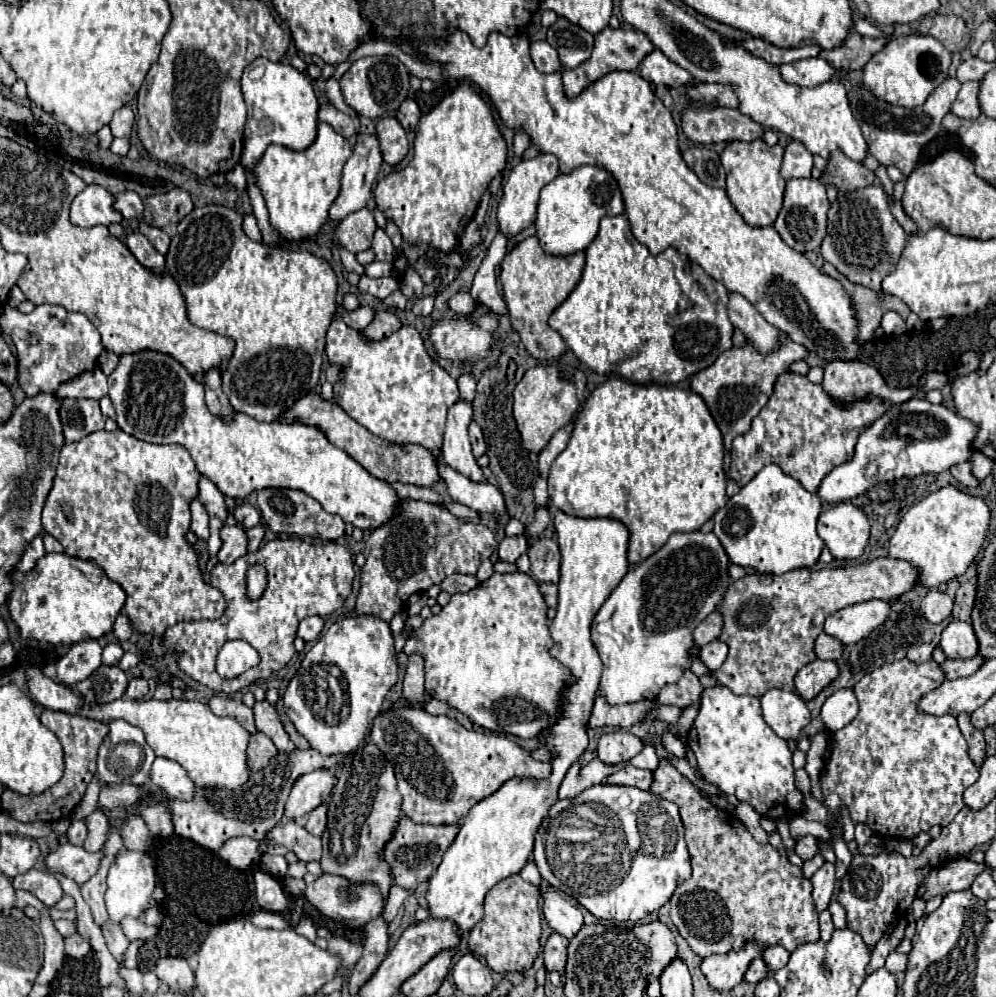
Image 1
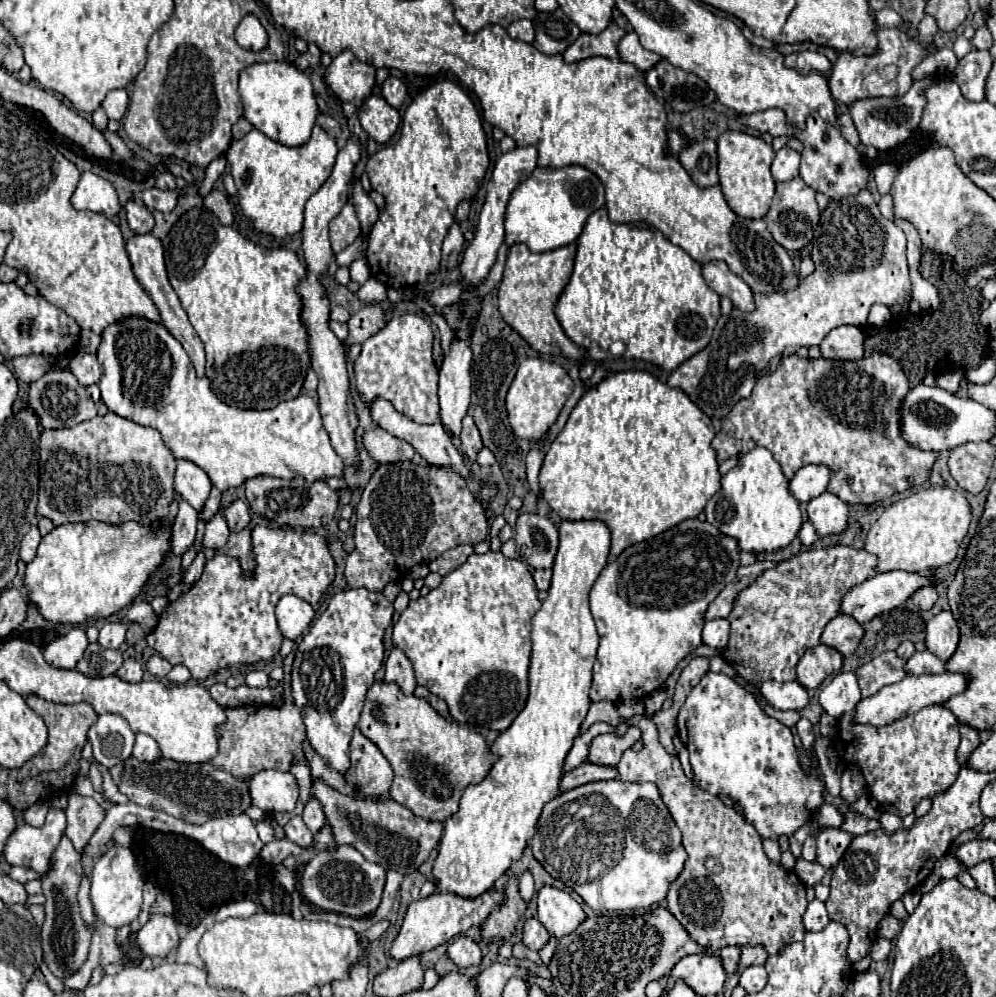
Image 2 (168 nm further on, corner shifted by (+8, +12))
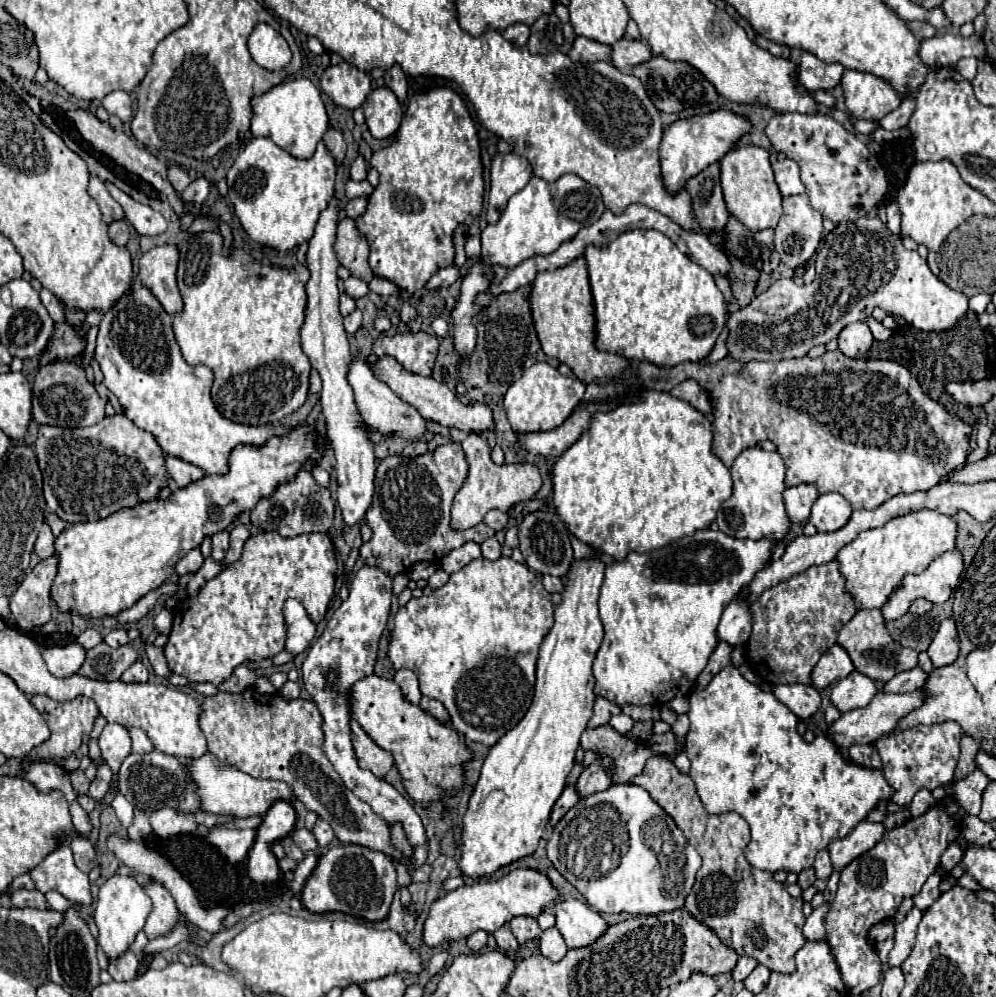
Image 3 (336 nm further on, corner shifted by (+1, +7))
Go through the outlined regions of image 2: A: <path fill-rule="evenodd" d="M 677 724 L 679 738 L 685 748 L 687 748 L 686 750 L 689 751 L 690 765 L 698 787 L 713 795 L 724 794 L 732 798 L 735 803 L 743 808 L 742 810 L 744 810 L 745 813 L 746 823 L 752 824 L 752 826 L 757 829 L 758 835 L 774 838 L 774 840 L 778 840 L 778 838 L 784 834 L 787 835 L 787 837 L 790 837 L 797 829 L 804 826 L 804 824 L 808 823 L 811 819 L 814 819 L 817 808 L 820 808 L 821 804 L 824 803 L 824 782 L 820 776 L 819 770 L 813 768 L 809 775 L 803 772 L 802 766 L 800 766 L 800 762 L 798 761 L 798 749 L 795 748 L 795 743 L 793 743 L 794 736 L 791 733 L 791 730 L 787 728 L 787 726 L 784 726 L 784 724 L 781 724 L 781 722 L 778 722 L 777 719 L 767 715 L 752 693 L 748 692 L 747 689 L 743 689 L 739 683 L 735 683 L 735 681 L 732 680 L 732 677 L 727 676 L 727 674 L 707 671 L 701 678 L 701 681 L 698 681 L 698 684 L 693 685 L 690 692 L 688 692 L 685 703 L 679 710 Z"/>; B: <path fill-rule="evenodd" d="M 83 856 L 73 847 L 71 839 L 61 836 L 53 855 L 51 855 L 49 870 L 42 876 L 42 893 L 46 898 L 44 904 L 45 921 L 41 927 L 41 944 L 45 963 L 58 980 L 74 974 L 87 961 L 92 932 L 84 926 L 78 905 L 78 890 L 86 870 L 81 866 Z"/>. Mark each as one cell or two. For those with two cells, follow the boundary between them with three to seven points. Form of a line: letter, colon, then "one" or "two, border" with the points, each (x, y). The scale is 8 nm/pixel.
A: one
B: one

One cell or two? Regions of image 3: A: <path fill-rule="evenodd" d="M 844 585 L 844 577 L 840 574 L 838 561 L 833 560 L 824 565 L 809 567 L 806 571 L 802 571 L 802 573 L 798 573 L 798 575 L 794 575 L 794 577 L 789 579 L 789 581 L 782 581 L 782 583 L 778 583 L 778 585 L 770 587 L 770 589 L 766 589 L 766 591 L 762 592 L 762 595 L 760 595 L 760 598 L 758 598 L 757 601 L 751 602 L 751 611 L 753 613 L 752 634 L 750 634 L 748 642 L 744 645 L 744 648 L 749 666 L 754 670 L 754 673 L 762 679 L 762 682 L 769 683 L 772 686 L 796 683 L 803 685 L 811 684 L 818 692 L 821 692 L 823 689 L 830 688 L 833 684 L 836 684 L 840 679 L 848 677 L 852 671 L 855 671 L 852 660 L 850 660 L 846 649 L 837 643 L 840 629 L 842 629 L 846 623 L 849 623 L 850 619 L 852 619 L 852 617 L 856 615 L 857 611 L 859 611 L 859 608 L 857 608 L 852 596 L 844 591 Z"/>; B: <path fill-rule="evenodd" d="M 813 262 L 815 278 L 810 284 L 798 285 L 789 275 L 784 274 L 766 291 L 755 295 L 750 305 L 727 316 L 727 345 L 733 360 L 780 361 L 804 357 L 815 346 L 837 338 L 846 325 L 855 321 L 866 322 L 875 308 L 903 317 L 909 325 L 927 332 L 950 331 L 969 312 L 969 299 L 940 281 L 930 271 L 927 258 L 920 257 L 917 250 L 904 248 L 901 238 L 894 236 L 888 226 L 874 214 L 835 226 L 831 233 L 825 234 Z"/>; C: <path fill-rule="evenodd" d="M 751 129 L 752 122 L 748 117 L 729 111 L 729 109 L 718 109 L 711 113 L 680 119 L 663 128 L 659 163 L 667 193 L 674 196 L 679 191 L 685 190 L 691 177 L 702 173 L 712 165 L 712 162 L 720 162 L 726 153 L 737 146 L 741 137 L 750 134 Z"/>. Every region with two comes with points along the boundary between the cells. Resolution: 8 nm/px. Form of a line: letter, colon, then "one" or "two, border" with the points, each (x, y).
A: two, border (836, 643), (832, 644), (817, 660), (817, 663), (811, 670), (811, 683)
B: one
C: one

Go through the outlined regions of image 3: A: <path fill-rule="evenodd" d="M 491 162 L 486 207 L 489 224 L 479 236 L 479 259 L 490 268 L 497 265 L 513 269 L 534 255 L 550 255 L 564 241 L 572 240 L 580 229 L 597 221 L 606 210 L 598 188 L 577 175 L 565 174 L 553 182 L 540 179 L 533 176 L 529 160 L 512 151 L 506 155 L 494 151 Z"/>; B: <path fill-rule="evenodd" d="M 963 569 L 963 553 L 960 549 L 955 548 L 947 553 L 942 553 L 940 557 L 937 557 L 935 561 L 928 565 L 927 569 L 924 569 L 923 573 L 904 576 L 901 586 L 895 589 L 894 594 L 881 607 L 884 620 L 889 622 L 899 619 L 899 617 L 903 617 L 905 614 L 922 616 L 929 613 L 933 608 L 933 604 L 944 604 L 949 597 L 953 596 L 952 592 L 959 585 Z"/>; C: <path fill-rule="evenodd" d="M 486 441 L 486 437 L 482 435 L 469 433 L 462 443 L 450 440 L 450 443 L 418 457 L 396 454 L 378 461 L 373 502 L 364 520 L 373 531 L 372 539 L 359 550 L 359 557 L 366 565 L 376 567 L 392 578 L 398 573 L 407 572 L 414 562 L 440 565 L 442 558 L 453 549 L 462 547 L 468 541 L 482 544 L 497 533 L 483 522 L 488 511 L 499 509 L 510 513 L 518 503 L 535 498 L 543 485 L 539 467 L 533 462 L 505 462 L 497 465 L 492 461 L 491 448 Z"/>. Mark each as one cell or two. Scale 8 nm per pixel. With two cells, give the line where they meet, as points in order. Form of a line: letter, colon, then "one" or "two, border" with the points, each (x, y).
A: two, border (533, 176), (522, 188), (514, 192), (507, 199), (499, 217), (494, 222), (489, 223)
B: two, border (933, 603), (921, 597), (916, 598), (907, 608), (907, 613)
C: two, border (461, 443), (467, 473), (452, 499), (449, 524), (452, 528), (462, 529), (482, 522)

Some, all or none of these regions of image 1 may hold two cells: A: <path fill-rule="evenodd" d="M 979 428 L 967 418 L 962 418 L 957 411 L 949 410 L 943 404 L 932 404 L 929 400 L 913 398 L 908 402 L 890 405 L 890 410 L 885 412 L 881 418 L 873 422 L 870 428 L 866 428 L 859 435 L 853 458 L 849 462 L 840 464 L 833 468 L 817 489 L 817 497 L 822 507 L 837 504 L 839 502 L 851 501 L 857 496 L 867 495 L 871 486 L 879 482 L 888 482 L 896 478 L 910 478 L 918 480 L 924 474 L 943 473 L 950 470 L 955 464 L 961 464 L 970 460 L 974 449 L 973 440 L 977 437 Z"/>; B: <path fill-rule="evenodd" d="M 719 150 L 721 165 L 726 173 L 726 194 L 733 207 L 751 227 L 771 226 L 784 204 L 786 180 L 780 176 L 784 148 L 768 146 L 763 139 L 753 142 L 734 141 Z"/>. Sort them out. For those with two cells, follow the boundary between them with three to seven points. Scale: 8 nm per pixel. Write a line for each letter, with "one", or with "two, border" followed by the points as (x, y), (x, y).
A: one
B: one

